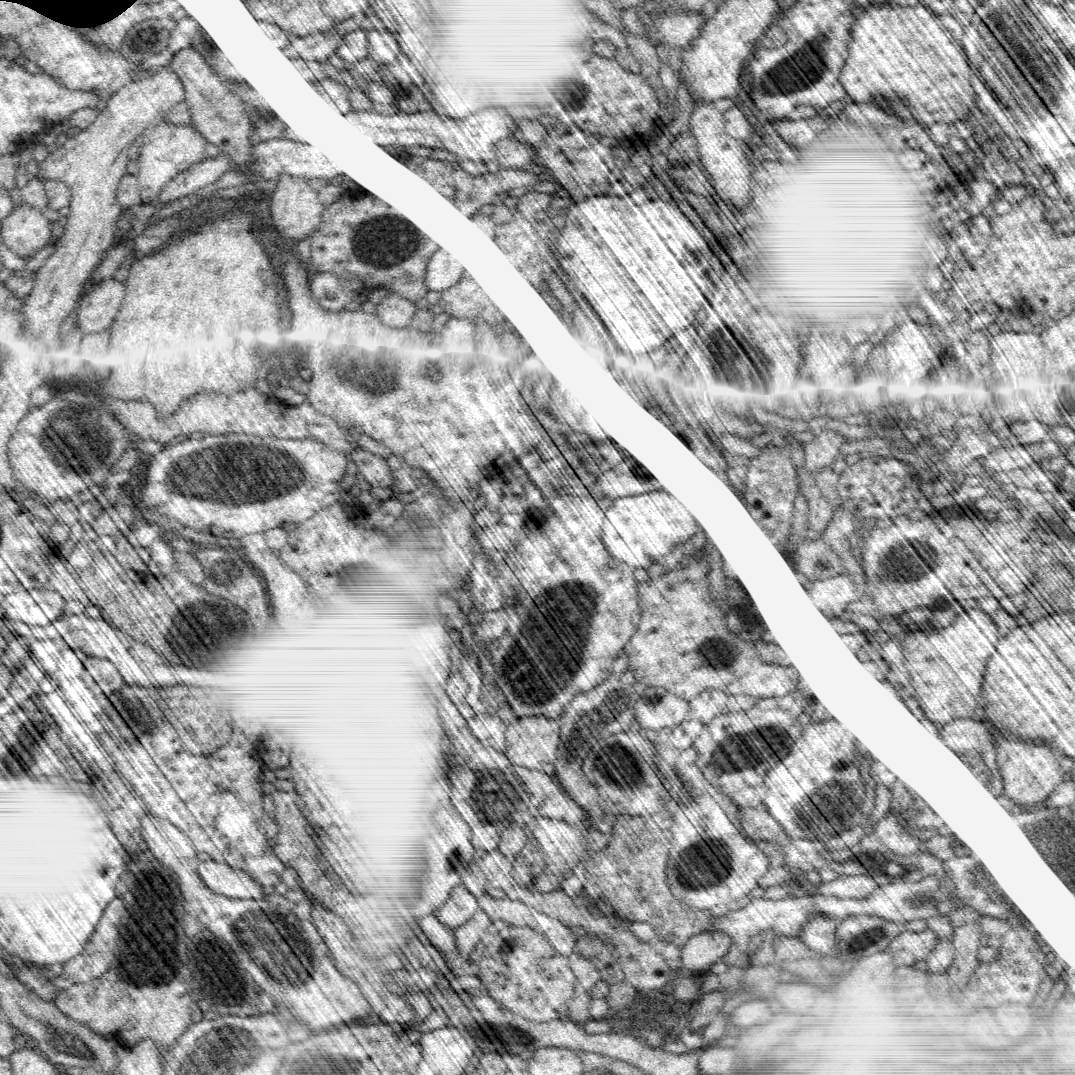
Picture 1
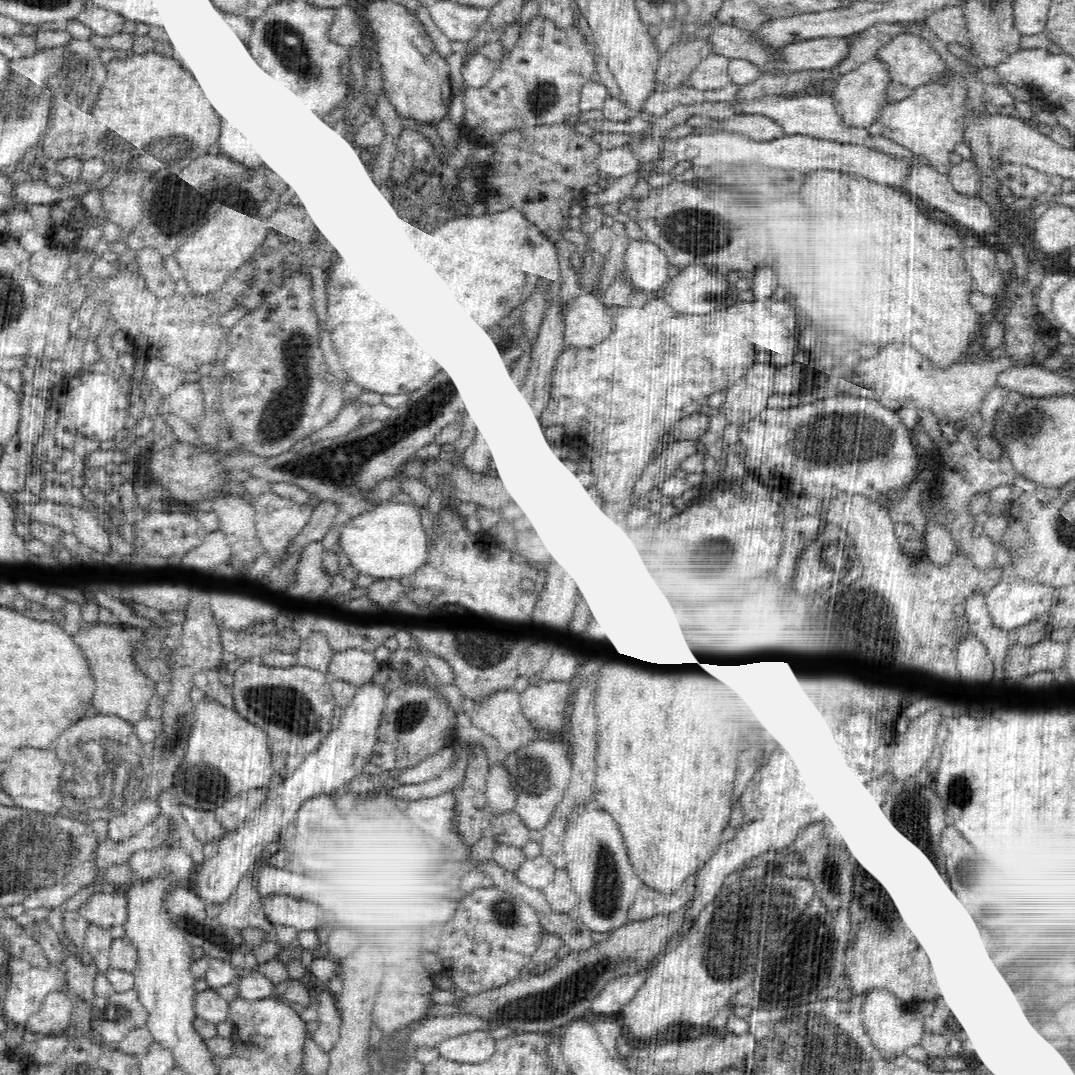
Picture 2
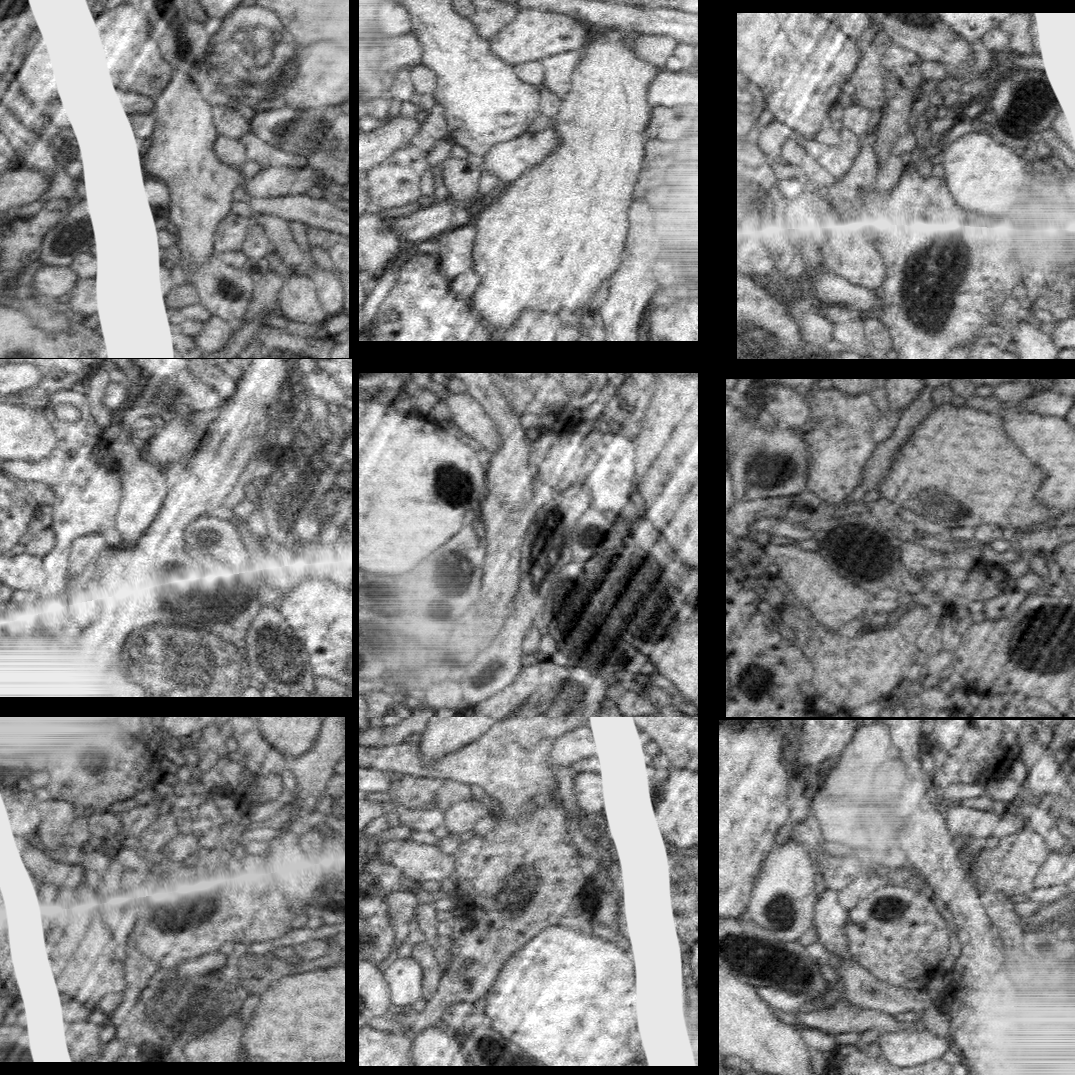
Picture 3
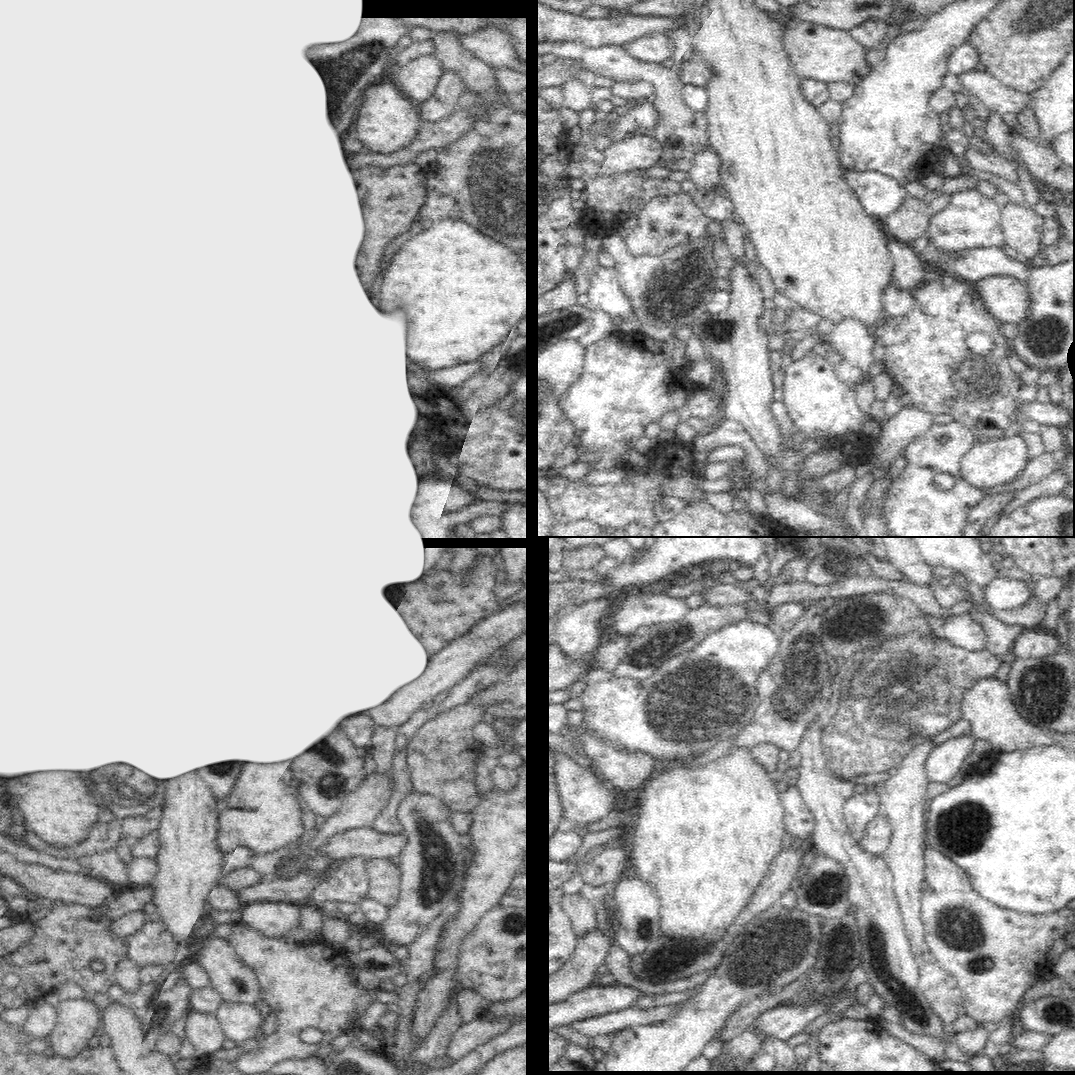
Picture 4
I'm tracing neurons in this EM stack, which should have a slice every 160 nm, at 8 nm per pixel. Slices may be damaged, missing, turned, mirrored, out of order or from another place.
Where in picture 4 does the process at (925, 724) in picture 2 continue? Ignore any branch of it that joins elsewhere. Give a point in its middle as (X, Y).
(945, 761)

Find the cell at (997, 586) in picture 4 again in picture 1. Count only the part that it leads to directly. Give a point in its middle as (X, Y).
(39, 608)

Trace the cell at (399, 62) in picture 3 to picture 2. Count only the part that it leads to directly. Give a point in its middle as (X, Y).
(990, 15)

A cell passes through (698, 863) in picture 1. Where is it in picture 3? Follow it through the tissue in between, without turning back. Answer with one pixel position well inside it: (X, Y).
(1059, 868)

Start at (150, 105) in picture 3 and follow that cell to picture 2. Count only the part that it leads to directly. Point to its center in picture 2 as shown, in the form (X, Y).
(232, 815)

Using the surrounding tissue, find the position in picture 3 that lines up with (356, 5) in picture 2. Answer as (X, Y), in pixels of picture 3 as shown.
(773, 391)

